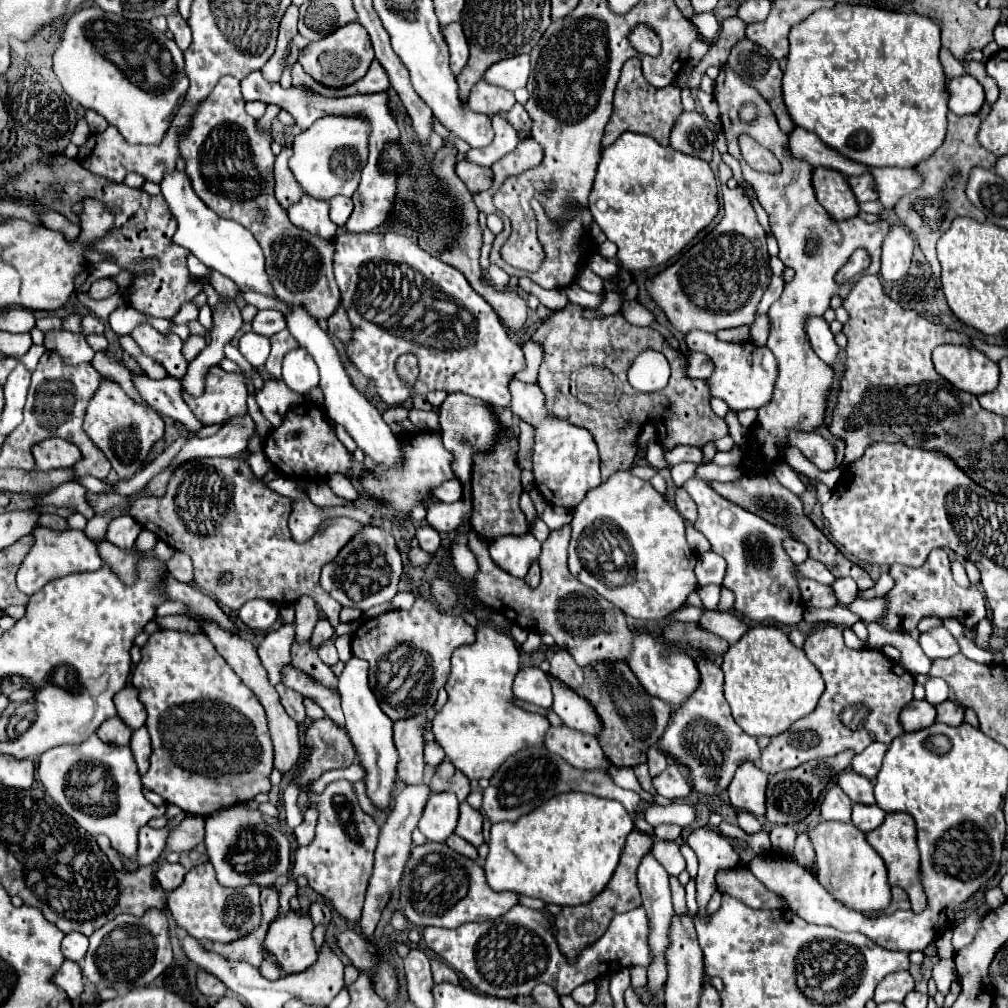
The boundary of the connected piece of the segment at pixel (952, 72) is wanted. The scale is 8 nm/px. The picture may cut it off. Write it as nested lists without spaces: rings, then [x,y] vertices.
[[[942,48],[940,50],[940,60],[942,60],[942,66],[944,66],[944,72],[946,72],[946,76],[948,78],[954,78],[954,76],[962,76],[962,74],[966,74],[966,70],[964,70],[964,66],[946,50],[946,48]]]

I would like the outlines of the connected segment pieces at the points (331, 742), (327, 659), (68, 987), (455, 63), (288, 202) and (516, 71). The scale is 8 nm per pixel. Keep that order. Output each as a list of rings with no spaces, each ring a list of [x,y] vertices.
[[[330,718],[314,720],[308,732],[302,736],[302,744],[312,748],[312,754],[300,776],[302,786],[320,778],[328,770],[348,768],[356,760],[356,750],[352,750],[352,740]]]
[[[332,640],[324,642],[324,644],[318,648],[318,656],[320,656],[320,660],[322,660],[324,664],[328,664],[328,666],[336,664],[336,662],[338,662],[338,652],[336,652],[336,648],[334,648],[334,642],[332,642]]]
[[[64,960],[62,968],[58,970],[54,982],[70,996],[70,1000],[78,1000],[84,992],[84,982],[82,982],[82,970],[76,962]]]
[[[452,22],[448,26],[442,26],[444,40],[450,48],[450,68],[456,74],[456,70],[462,70],[468,62],[468,42],[462,32],[460,22]]]
[[[284,148],[278,156],[276,156],[276,164],[274,164],[274,176],[276,176],[276,198],[284,208],[290,208],[294,202],[300,200],[302,188],[296,182],[294,174],[288,168],[288,160],[292,156],[292,148]]]
[[[520,54],[520,56],[512,56],[512,58],[496,62],[484,74],[484,80],[490,82],[492,86],[500,86],[504,90],[514,92],[514,90],[526,86],[528,72],[530,72],[530,56]]]

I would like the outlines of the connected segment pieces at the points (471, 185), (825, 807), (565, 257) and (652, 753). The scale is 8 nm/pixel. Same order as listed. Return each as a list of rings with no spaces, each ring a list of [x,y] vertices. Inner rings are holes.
[[[462,160],[456,164],[456,174],[458,178],[468,186],[470,192],[480,192],[480,190],[488,190],[492,186],[492,170],[478,166],[474,162]]]
[[[834,784],[826,796],[824,802],[820,804],[822,820],[838,820],[838,822],[850,822],[850,810],[852,810],[852,800],[842,792],[838,784]]]
[[[532,198],[532,200],[530,200],[530,206],[532,206],[532,210],[534,210],[534,214],[536,214],[540,244],[542,244],[544,250],[546,250],[546,258],[544,258],[540,270],[536,270],[536,272],[522,272],[522,270],[510,268],[510,266],[500,258],[500,248],[502,248],[502,244],[508,240],[508,234],[510,234],[510,220],[508,220],[508,218],[502,218],[504,224],[506,224],[506,228],[504,228],[502,234],[496,236],[494,246],[492,246],[492,252],[490,252],[490,260],[492,260],[494,264],[498,264],[502,270],[506,270],[510,276],[518,276],[518,278],[520,278],[520,276],[528,276],[532,282],[536,282],[536,284],[542,286],[542,288],[564,288],[564,286],[568,286],[568,284],[574,282],[574,278],[576,278],[580,266],[588,260],[588,258],[582,258],[582,256],[594,254],[594,242],[592,242],[592,236],[590,236],[590,222],[592,222],[590,210],[584,208],[584,210],[580,210],[580,214],[576,214],[576,216],[574,216],[570,222],[566,222],[564,226],[556,226],[556,224],[552,224],[552,222],[546,218],[546,214],[544,214],[544,210],[542,210],[542,206],[540,206],[538,200]]]
[[[650,748],[648,750],[648,766],[650,766],[650,776],[654,778],[654,776],[658,776],[660,772],[666,770],[668,762],[666,762],[666,758],[656,748]]]

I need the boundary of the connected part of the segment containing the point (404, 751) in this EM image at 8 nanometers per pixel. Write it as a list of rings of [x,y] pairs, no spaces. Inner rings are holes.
[[[426,714],[394,722],[394,742],[398,750],[396,772],[406,784],[424,784],[424,722]]]

